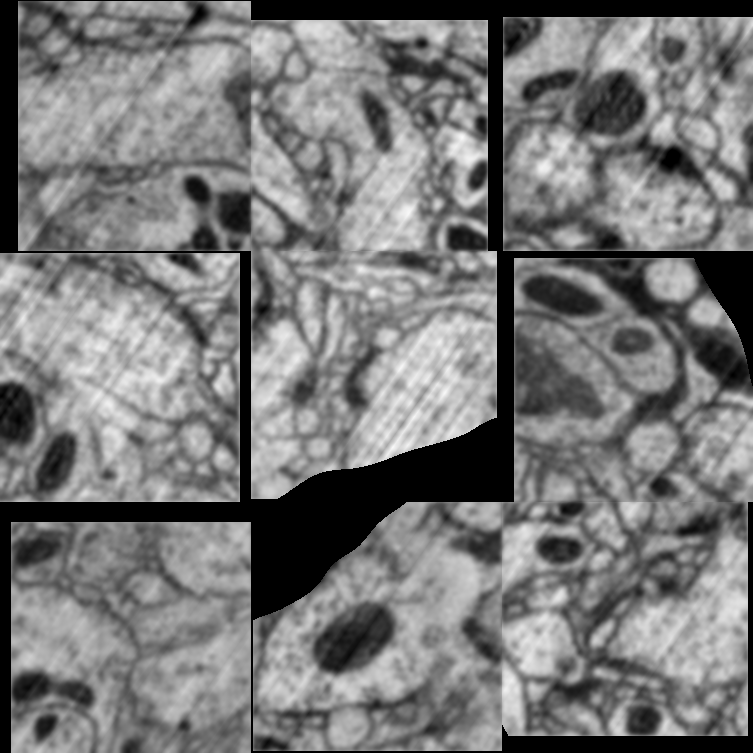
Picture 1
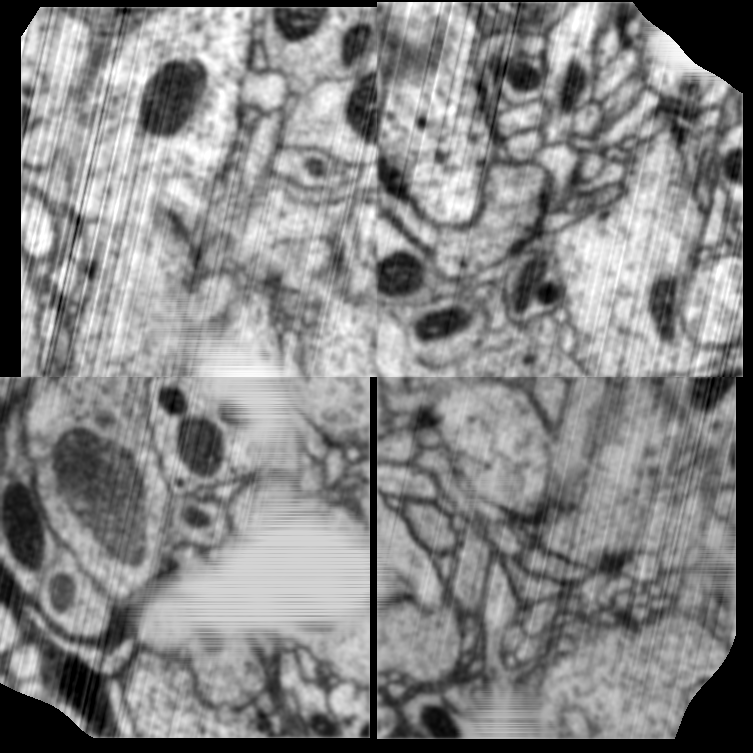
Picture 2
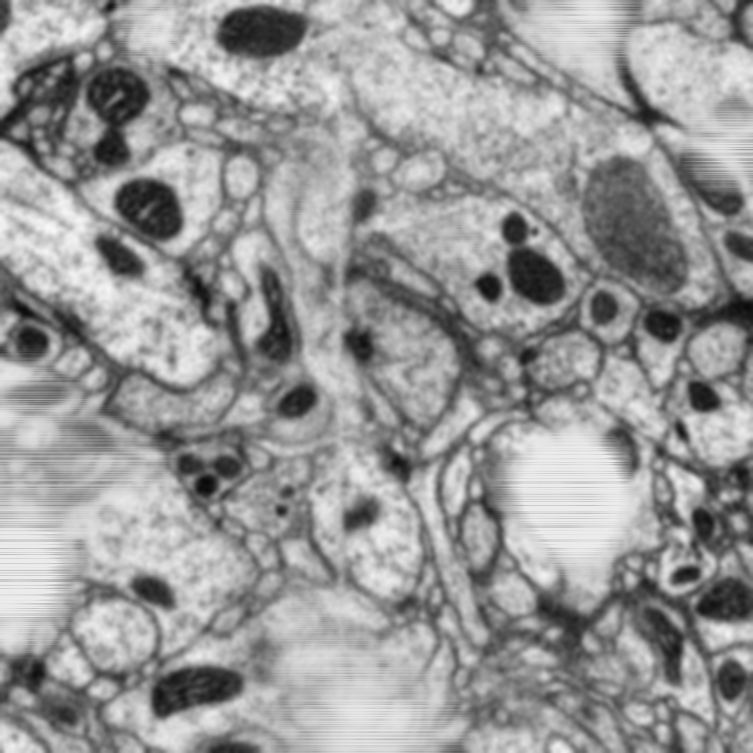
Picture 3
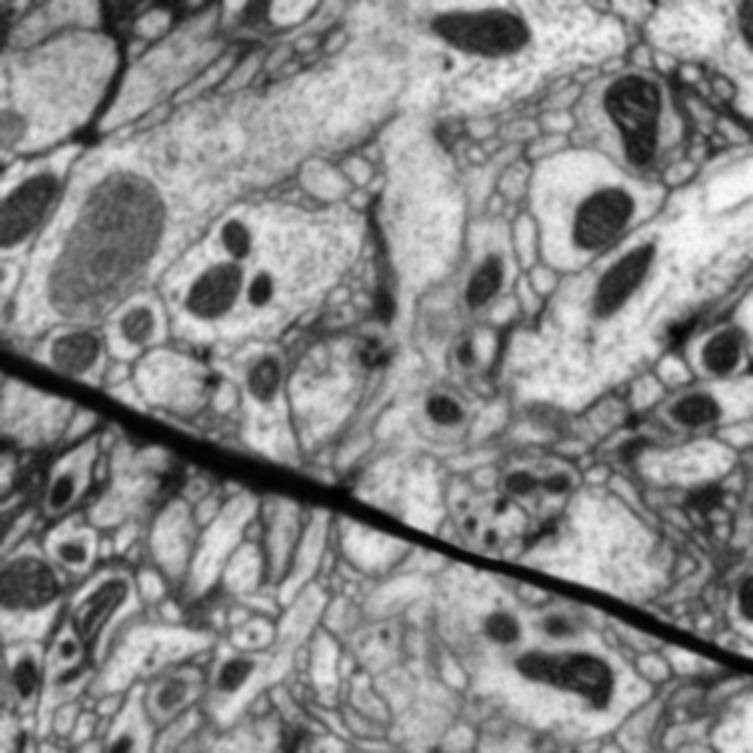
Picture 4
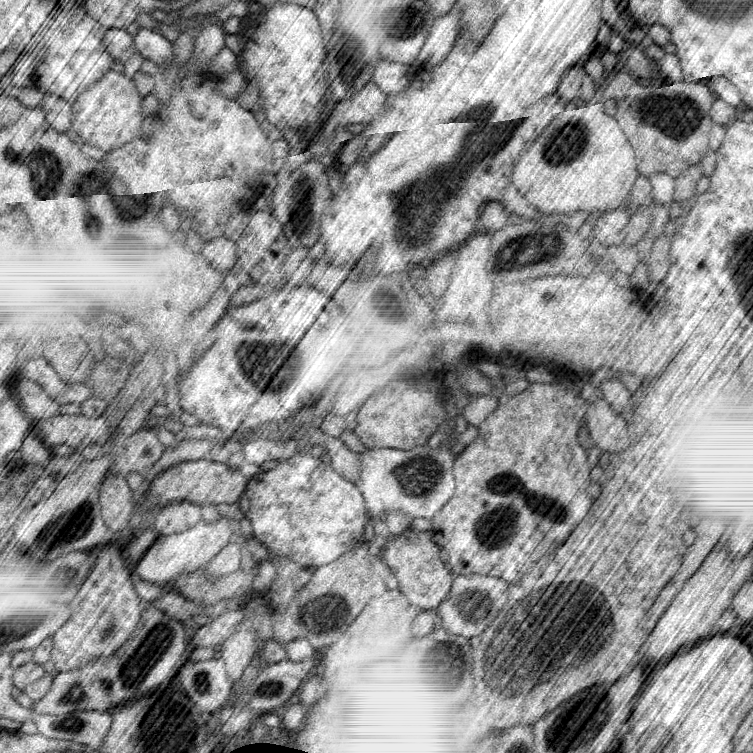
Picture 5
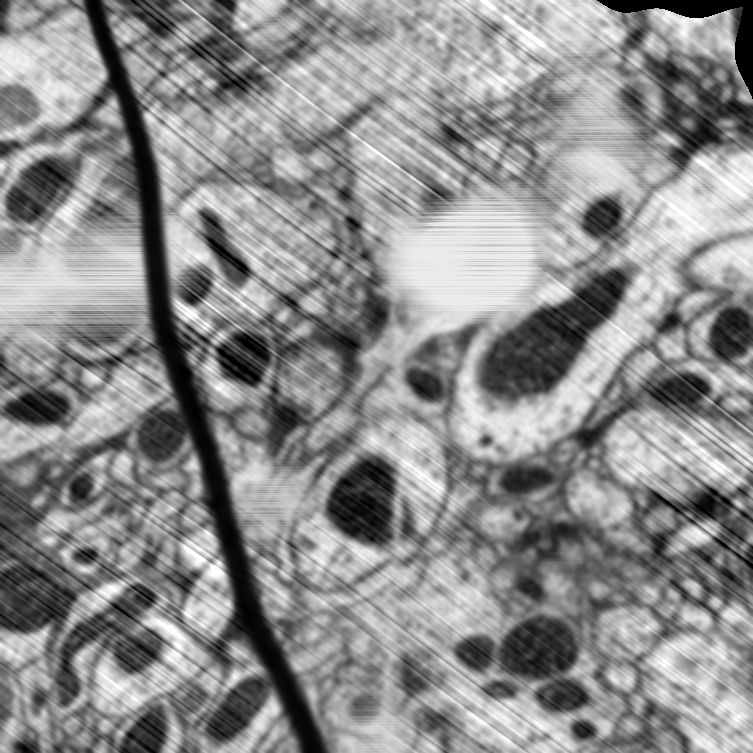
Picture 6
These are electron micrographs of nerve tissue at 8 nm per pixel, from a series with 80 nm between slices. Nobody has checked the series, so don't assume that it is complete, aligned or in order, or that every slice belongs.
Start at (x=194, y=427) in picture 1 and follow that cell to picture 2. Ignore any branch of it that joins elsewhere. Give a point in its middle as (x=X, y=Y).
(x=400, y=447)

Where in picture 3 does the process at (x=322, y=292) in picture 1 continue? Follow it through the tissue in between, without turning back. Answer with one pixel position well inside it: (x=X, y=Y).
(x=439, y=680)

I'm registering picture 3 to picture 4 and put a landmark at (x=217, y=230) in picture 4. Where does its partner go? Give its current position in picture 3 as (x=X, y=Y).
(x=529, y=216)

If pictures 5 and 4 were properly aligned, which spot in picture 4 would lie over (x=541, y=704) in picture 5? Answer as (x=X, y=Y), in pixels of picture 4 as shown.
(x=37, y=251)

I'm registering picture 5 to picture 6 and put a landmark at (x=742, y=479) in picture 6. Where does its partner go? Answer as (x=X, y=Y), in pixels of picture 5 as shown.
(x=262, y=2)

